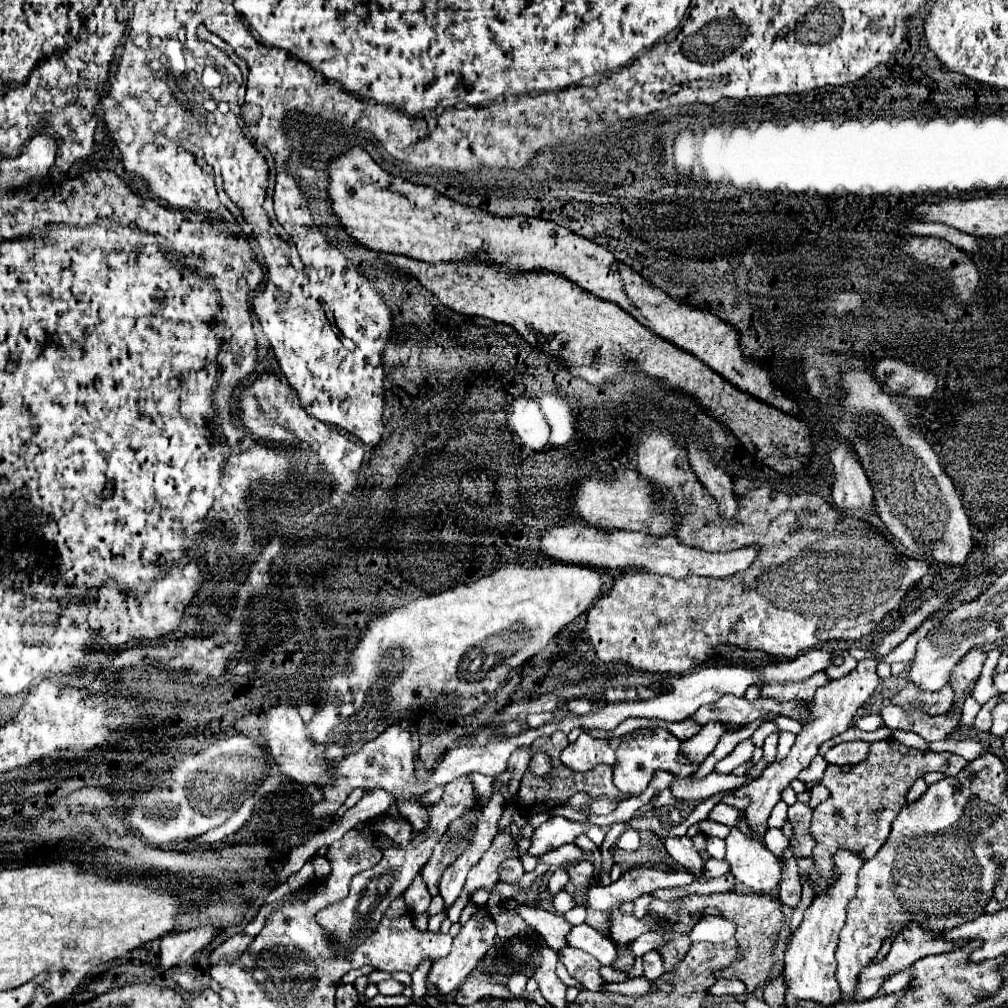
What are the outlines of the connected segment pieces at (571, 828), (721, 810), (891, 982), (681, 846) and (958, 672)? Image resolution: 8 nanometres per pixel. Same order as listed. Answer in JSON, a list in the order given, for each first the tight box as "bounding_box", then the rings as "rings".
[{"bounding_box":[529,816,587,854],"rings":[[[551,816],[545,824],[541,824],[533,832],[533,844],[529,848],[529,854],[545,854],[549,850],[555,850],[563,844],[575,842],[577,836],[587,834],[587,826],[581,822],[567,820],[563,816]]]},{"bounding_box":[709,804,741,826],"rings":[[[717,804],[711,812],[709,812],[709,818],[715,820],[715,822],[721,822],[725,826],[737,826],[737,818],[741,816],[741,812],[733,806],[727,806],[727,804]]]},{"bounding_box":[883,968,911,992],"rings":[[[911,968],[903,970],[903,972],[895,972],[895,976],[887,976],[887,980],[883,982],[883,990],[885,992],[897,992],[907,988],[907,984],[911,982]]]},{"bounding_box":[663,836,703,876],"rings":[[[665,836],[663,842],[665,842],[665,848],[673,860],[677,860],[685,868],[689,868],[695,876],[699,876],[703,872],[703,860],[693,850],[689,836]]]},{"bounding_box":[951,648,987,704],"rings":[[[971,648],[971,652],[967,652],[967,656],[963,656],[963,660],[959,660],[959,664],[955,664],[955,668],[951,672],[951,682],[955,688],[955,704],[961,700],[965,688],[979,678],[985,658],[987,658],[987,654],[983,652],[983,648]]]}]

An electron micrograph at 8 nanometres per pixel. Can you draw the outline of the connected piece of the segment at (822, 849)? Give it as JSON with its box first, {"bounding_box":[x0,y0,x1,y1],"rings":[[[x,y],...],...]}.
{"bounding_box":[809,740,967,894],"rings":[[[881,740],[873,742],[869,748],[869,758],[857,766],[849,774],[841,774],[839,766],[829,764],[821,782],[829,788],[831,796],[813,810],[811,820],[811,836],[815,840],[815,848],[811,852],[813,868],[809,874],[809,884],[815,894],[823,892],[831,880],[835,880],[835,866],[831,856],[835,848],[851,848],[851,852],[859,852],[863,860],[871,860],[883,842],[889,836],[891,822],[899,814],[905,804],[905,794],[913,786],[913,782],[927,772],[941,772],[945,776],[955,776],[967,764],[963,756],[953,752],[921,752],[909,746],[903,746],[897,740]]]}

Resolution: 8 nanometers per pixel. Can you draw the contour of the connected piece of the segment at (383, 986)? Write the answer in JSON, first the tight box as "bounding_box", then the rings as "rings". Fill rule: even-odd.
{"bounding_box":[377,978,404,996],"rings":[[[393,978],[388,980],[384,980],[377,984],[377,988],[379,988],[379,993],[385,996],[396,996],[401,994],[401,990],[404,989],[403,984],[399,984]]]}

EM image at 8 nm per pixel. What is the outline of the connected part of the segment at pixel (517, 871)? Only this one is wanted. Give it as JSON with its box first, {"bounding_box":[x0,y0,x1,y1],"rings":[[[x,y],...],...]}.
{"bounding_box":[499,858,525,882],"rings":[[[507,858],[499,868],[499,880],[501,882],[517,882],[525,874],[525,868],[519,858]]]}

